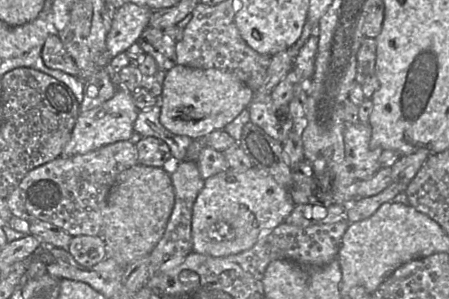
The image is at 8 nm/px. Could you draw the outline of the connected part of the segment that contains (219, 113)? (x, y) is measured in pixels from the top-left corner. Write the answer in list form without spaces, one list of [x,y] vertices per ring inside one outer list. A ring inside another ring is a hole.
[[[175,65],[166,72],[160,96],[160,122],[170,132],[190,138],[205,138],[230,124],[254,97],[254,92],[234,73],[210,68]]]

